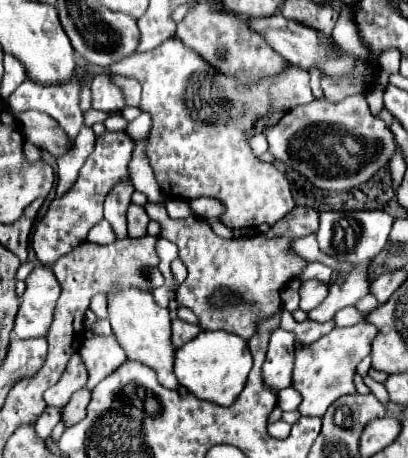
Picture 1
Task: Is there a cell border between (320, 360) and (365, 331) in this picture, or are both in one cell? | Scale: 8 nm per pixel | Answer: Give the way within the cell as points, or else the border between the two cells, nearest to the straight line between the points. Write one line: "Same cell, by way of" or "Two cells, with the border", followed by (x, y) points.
Same cell, by way of (344, 347)

